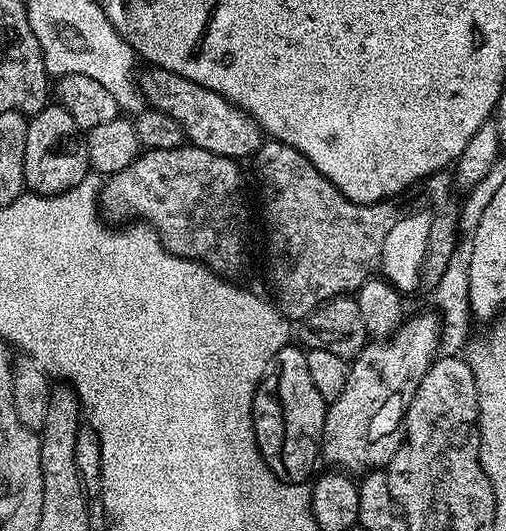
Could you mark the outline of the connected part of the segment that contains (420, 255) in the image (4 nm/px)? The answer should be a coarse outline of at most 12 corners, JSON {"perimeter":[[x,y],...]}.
{"perimeter":[[264,141],[267,266],[308,318],[376,272],[430,291],[457,235],[452,179],[350,202]]}

